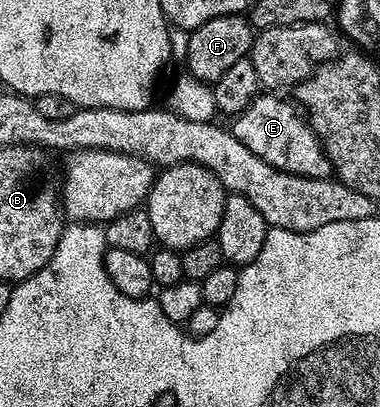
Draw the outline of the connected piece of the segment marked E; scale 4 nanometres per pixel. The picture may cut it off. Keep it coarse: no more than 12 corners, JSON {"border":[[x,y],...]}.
{"border":[[258,94],[231,134],[279,171],[333,168],[294,102]]}

